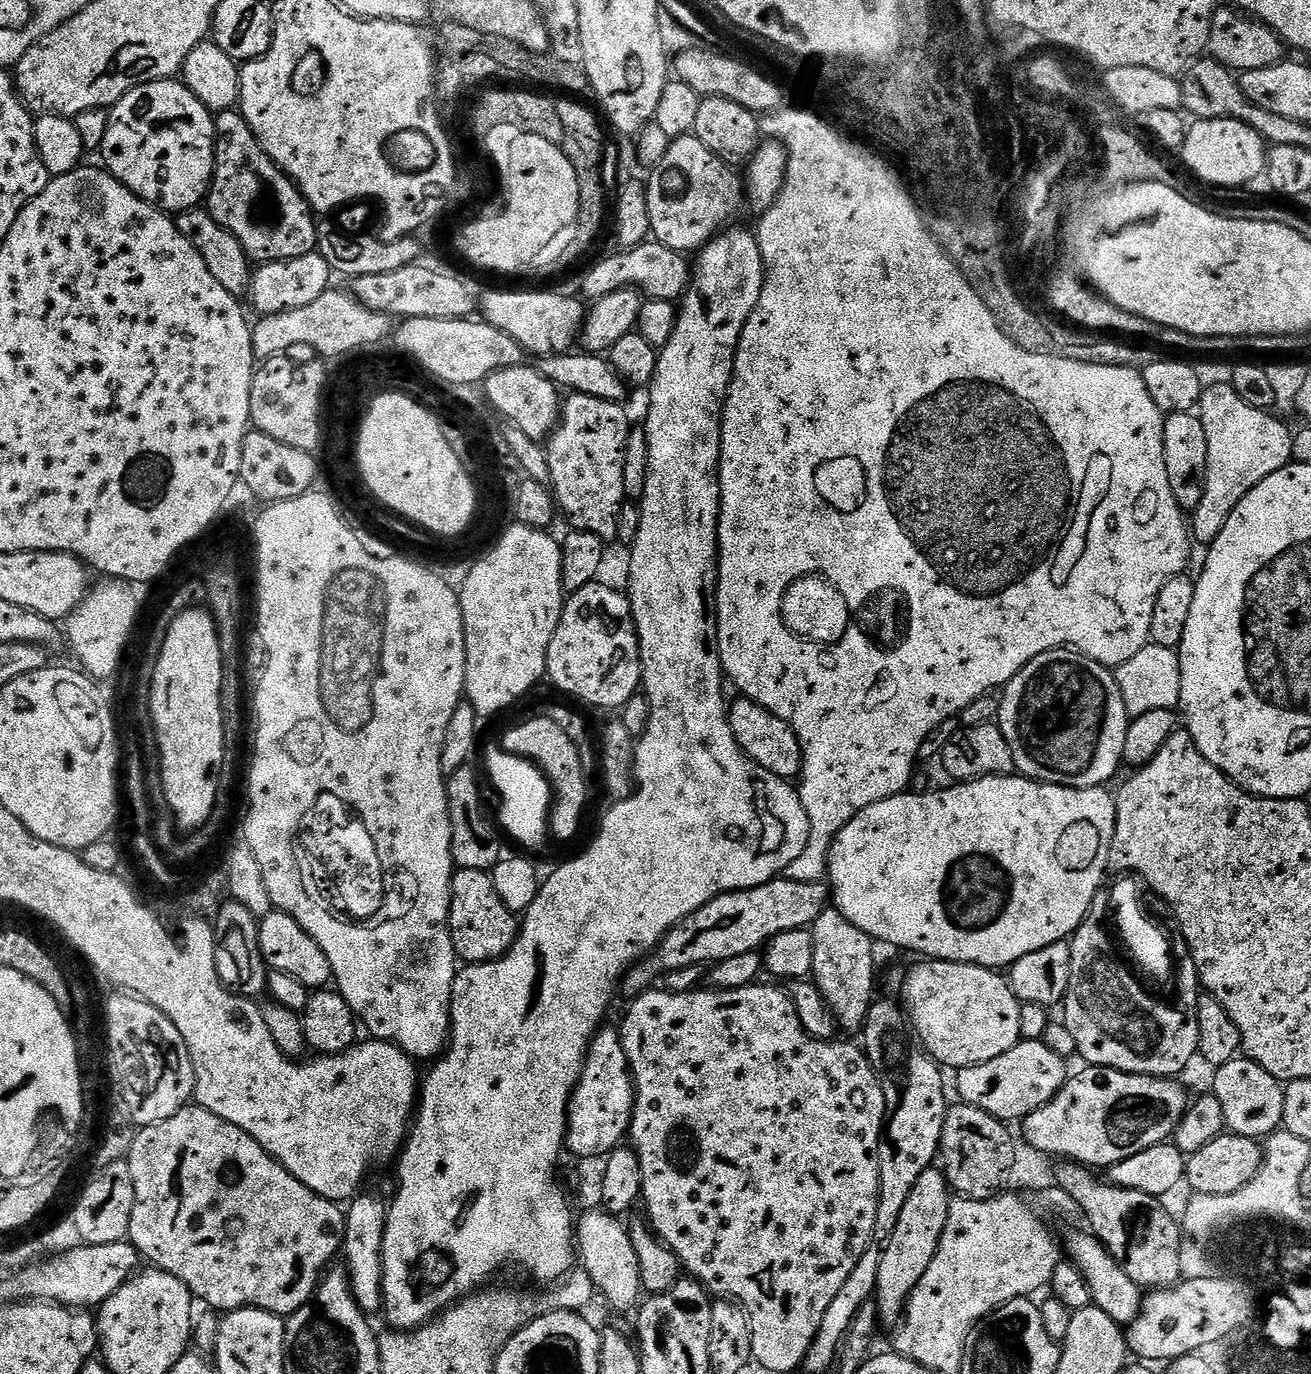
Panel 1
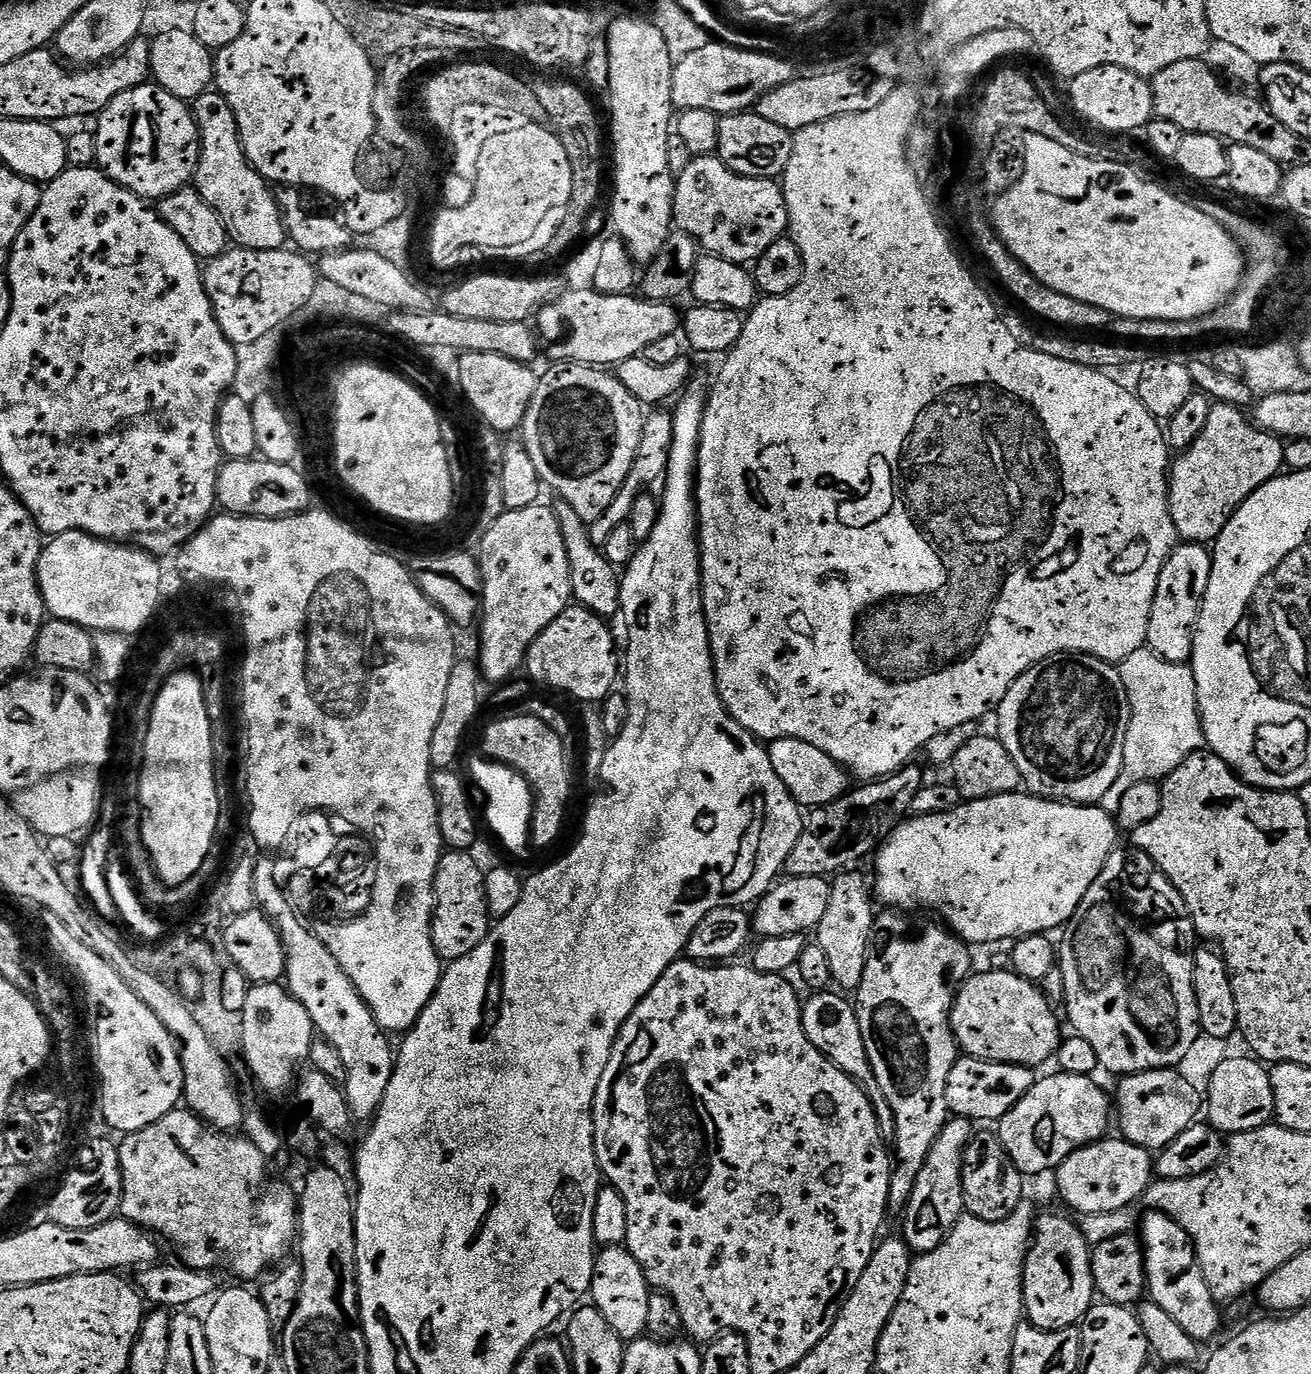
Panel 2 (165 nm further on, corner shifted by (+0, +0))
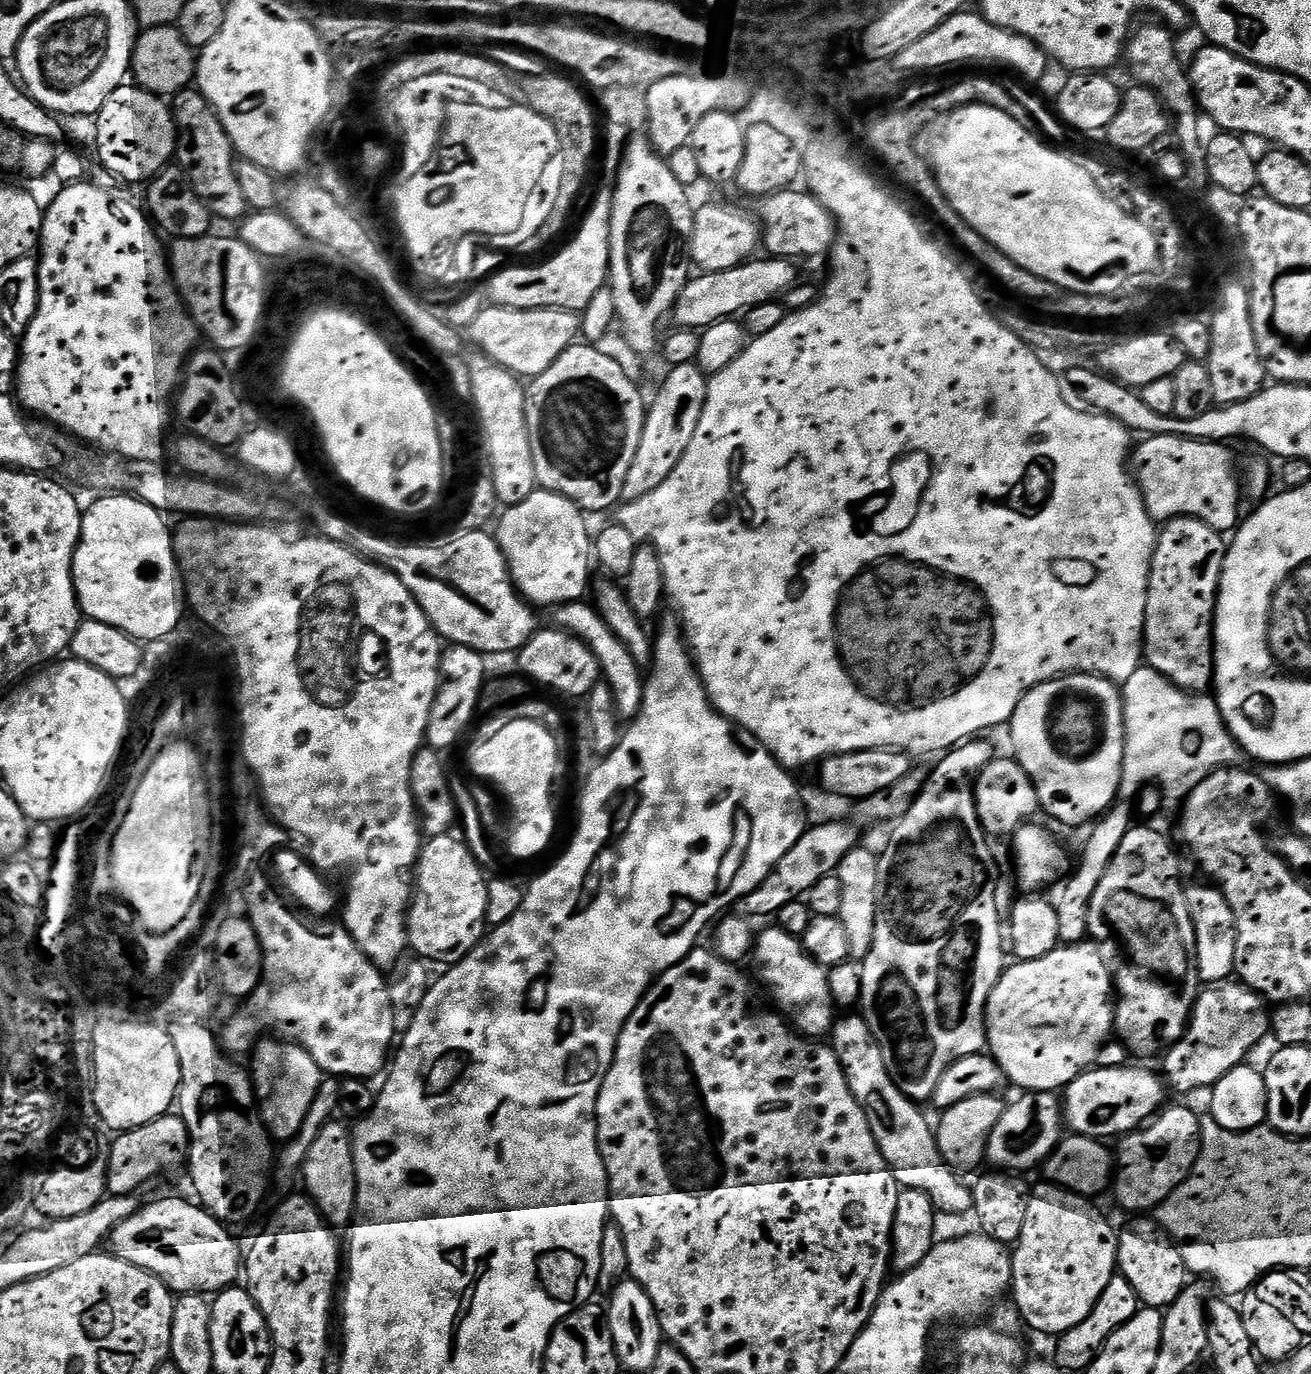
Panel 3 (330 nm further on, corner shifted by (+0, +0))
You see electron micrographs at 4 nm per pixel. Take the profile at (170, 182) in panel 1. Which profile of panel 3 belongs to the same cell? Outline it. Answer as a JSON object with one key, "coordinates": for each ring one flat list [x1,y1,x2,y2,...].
{"coordinates":[[122,86,110,94,96,116,97,138,94,151,116,176,132,184,143,185,160,175,173,163,172,155,178,152,178,129,174,112,161,97,145,92,139,86]]}

